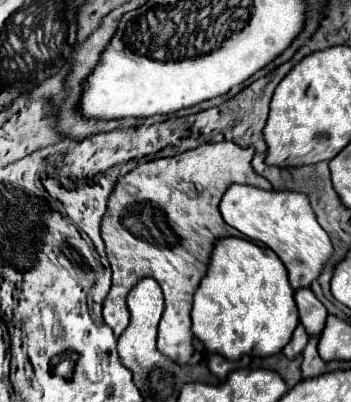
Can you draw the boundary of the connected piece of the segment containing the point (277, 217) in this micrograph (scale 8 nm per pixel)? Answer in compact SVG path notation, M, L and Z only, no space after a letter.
M232 184L220 202L220 212L226 222L244 236L266 244L278 254L288 270L288 278L294 290L308 288L320 274L324 264L334 254L334 246L326 230L316 222L310 202L300 192L266 192L254 186Z

